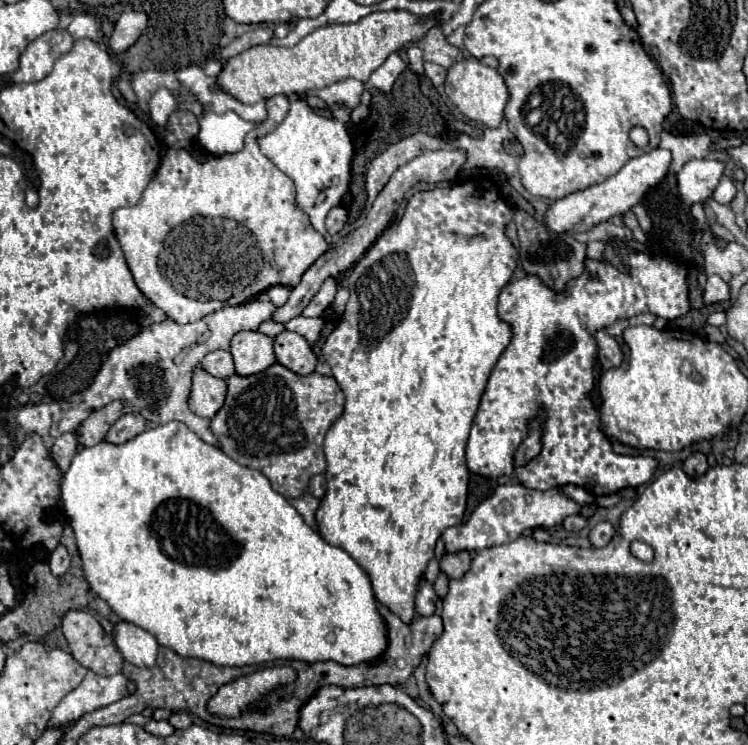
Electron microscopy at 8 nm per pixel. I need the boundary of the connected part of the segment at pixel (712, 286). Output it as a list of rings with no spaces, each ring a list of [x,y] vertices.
[[[710,275],[704,285],[704,303],[712,305],[712,303],[726,301],[726,299],[730,299],[730,285],[722,277]]]

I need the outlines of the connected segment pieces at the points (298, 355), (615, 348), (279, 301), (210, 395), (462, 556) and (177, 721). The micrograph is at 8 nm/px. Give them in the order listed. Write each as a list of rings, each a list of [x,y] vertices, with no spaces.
[[[284,331],[274,337],[274,353],[276,353],[276,363],[284,365],[286,369],[298,373],[298,375],[308,375],[316,367],[316,355],[312,353],[312,347],[306,343],[304,337]]]
[[[600,329],[594,337],[598,343],[598,361],[602,363],[602,367],[604,369],[618,367],[622,363],[622,351],[620,351],[620,345],[616,343],[616,339],[610,337],[604,329]]]
[[[274,285],[272,289],[268,289],[268,295],[270,295],[270,301],[272,301],[276,307],[280,307],[280,305],[284,305],[284,303],[288,301],[290,289],[284,287],[284,285]]]
[[[198,367],[194,371],[190,409],[200,417],[212,419],[224,405],[224,397],[226,397],[226,381],[216,379],[210,373],[206,373],[202,367]]]
[[[460,551],[460,553],[446,553],[444,559],[440,561],[440,569],[444,575],[448,575],[450,579],[456,579],[456,577],[464,577],[464,573],[470,569],[470,553],[468,551]]]
[[[174,711],[168,721],[170,721],[170,725],[172,725],[174,729],[186,729],[186,727],[192,725],[192,721],[190,721],[190,717],[188,717],[186,711]]]

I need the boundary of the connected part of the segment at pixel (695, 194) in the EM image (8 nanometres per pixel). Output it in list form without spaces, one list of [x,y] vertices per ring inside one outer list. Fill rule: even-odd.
[[[690,159],[676,173],[676,185],[686,205],[704,203],[724,175],[724,163],[714,159]]]

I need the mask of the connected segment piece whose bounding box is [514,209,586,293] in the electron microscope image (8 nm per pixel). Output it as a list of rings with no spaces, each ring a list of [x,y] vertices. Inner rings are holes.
[[[516,209],[514,221],[518,225],[518,237],[520,237],[520,251],[518,261],[526,275],[536,275],[544,285],[548,285],[556,293],[564,293],[568,287],[568,281],[580,277],[584,271],[584,259],[586,259],[586,243],[576,241],[570,235],[556,235],[546,231],[546,227],[530,217],[528,213]]]

